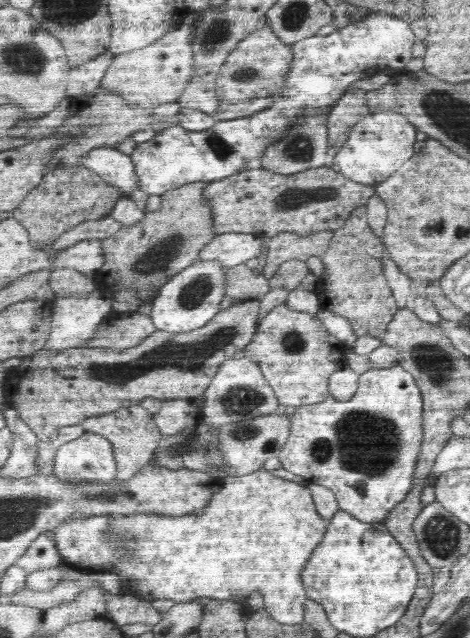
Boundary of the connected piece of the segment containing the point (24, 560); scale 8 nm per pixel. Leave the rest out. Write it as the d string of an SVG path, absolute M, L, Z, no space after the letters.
M41 533L31 546L25 551L23 557L17 561L17 567L32 573L37 570L49 570L58 567L62 559L58 555L53 540L49 540L45 533Z

